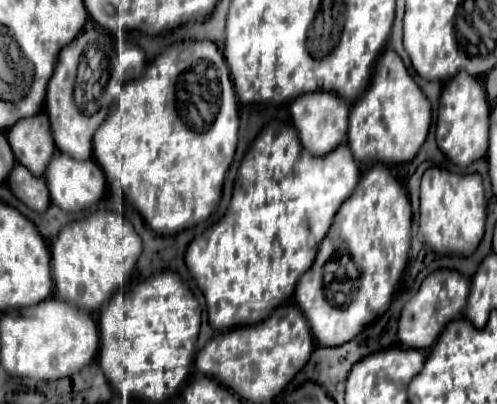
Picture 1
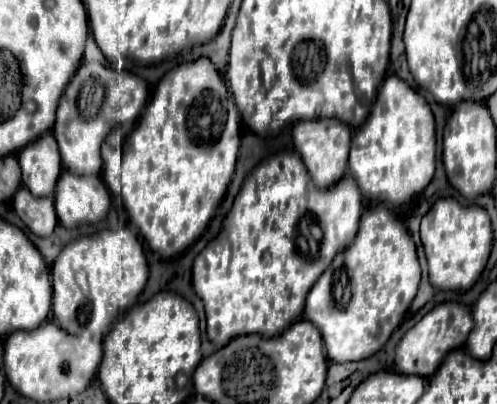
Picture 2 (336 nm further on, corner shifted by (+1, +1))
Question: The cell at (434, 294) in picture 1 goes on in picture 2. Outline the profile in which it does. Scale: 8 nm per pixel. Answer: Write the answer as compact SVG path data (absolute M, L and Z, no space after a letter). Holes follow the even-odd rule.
M446 302L446 304L436 306L414 328L410 328L400 340L396 348L396 372L430 378L438 370L438 366L442 364L448 352L466 344L466 336L470 334L470 328L474 328L474 320L472 320L470 310L464 304Z

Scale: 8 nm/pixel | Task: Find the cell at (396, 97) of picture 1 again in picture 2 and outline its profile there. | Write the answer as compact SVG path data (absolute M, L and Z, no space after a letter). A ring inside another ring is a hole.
M388 76L378 92L366 124L352 140L348 172L354 176L366 200L398 208L430 184L434 176L434 164L436 130L426 98L416 94L398 76Z

